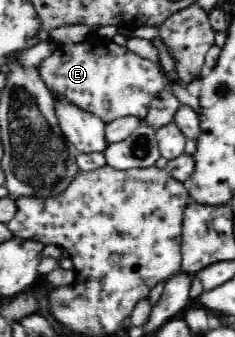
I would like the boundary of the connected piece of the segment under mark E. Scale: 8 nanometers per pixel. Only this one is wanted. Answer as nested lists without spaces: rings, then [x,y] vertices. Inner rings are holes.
[[[89,38],[80,44],[51,44],[55,50],[49,59],[44,60],[38,70],[50,91],[56,91],[72,103],[76,103],[80,109],[96,115],[104,124],[116,119],[132,116],[141,124],[149,124],[150,104],[162,90],[166,88],[166,78],[161,75],[157,64],[144,60],[133,54],[126,47],[112,43],[106,48],[97,47],[94,38]]]

